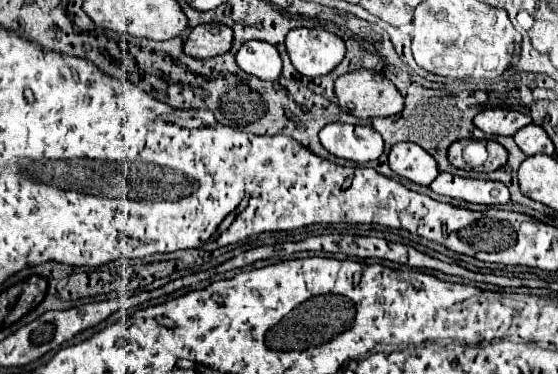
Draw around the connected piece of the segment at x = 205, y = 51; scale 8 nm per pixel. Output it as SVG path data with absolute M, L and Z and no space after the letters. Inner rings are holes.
M202 24L190 30L184 40L184 52L192 58L212 58L226 54L232 46L232 30L228 26L220 26L218 34L210 32L210 24Z

